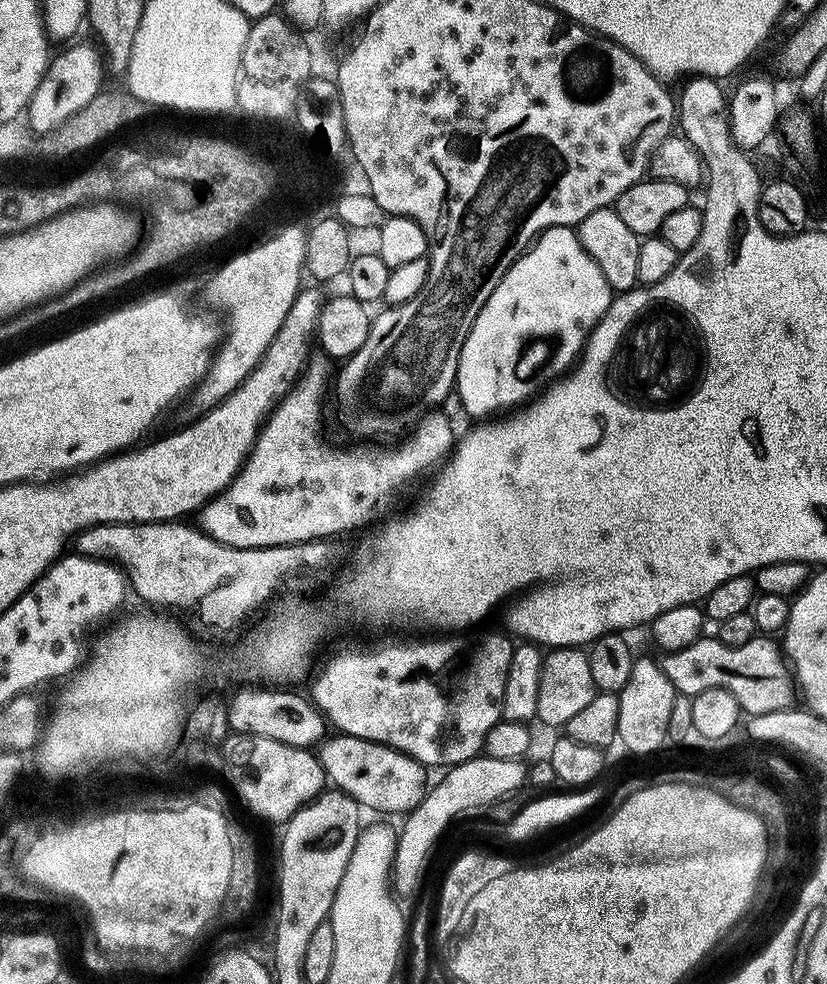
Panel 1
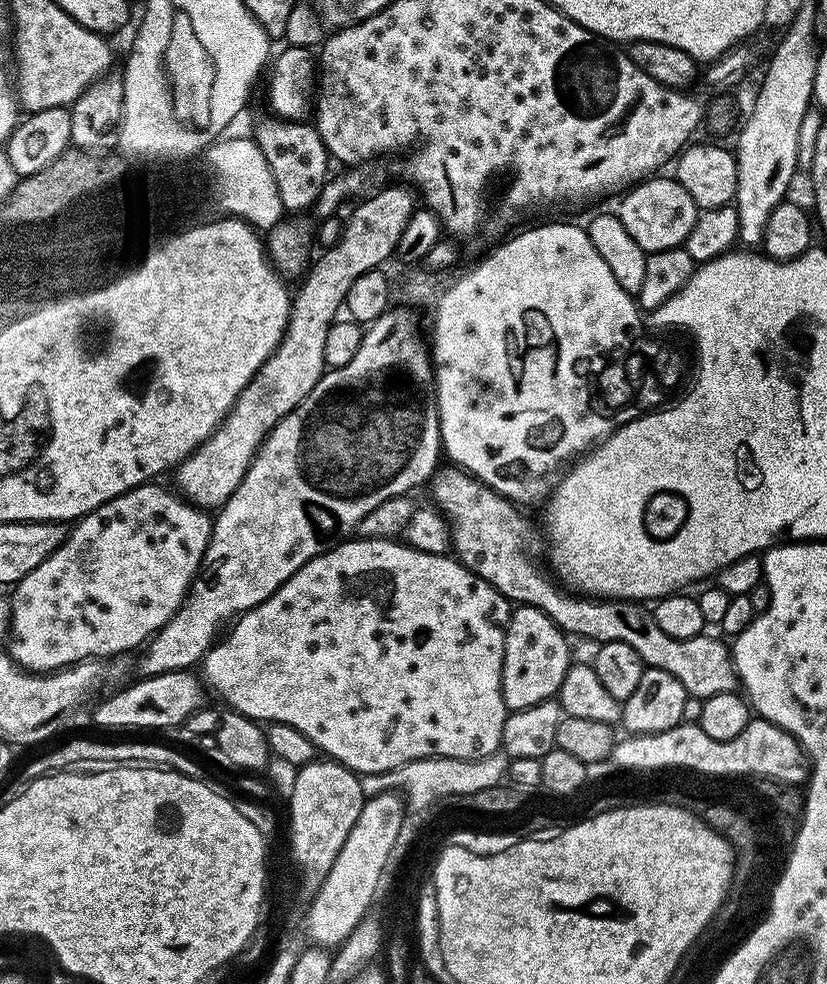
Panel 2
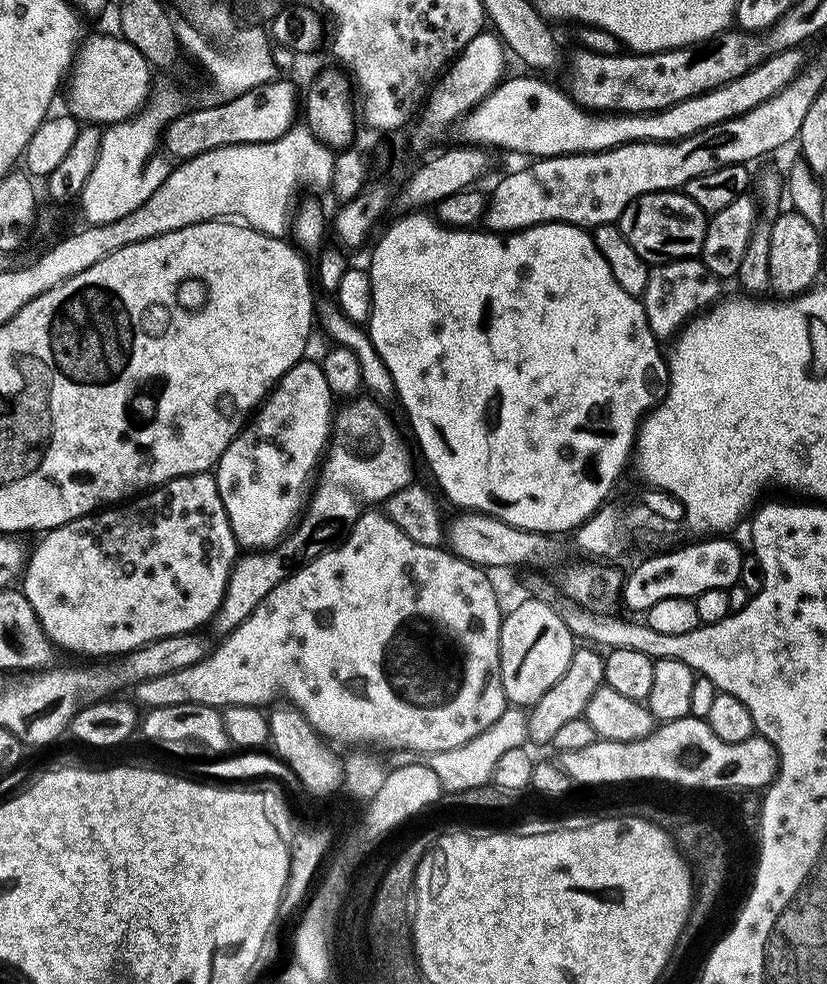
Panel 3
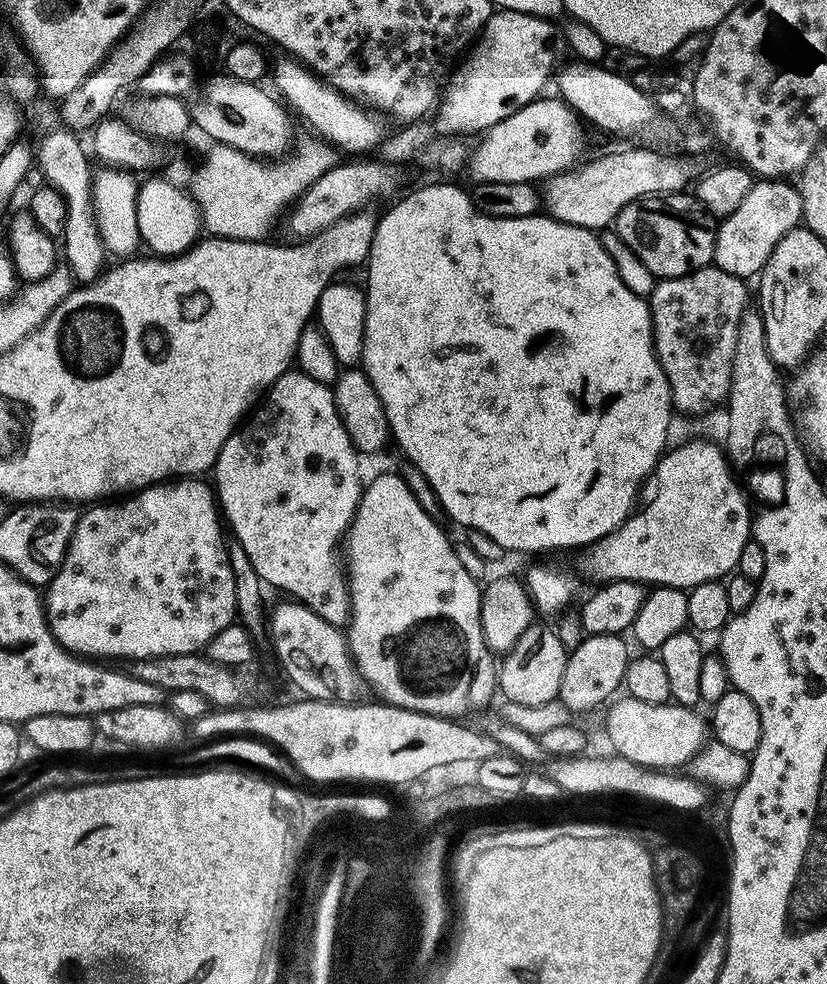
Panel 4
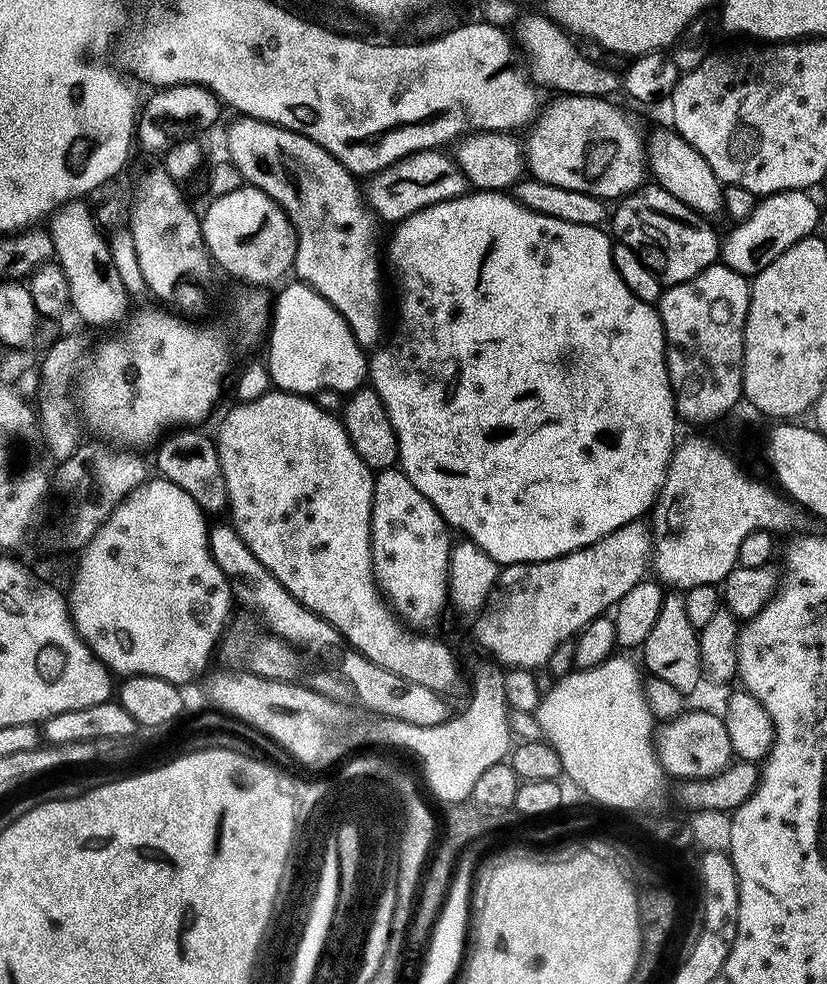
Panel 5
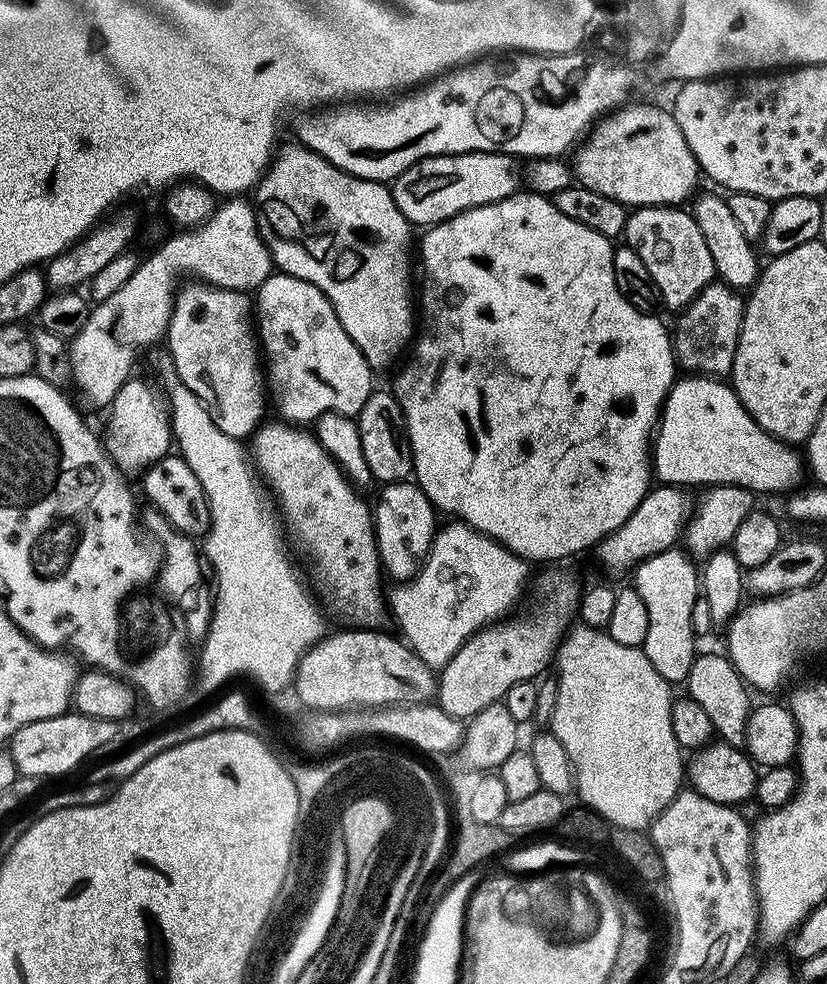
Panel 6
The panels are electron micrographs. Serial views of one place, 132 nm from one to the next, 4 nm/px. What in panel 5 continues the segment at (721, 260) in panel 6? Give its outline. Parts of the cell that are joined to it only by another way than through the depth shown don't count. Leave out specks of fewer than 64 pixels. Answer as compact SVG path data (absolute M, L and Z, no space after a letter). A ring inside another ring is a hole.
M671 127L660 128L646 140L646 168L651 179L660 187L664 188L678 202L682 202L685 209L690 213L700 212L704 216L714 216L724 212L724 189L725 185L710 170L710 165L706 163L706 158L686 142Z

